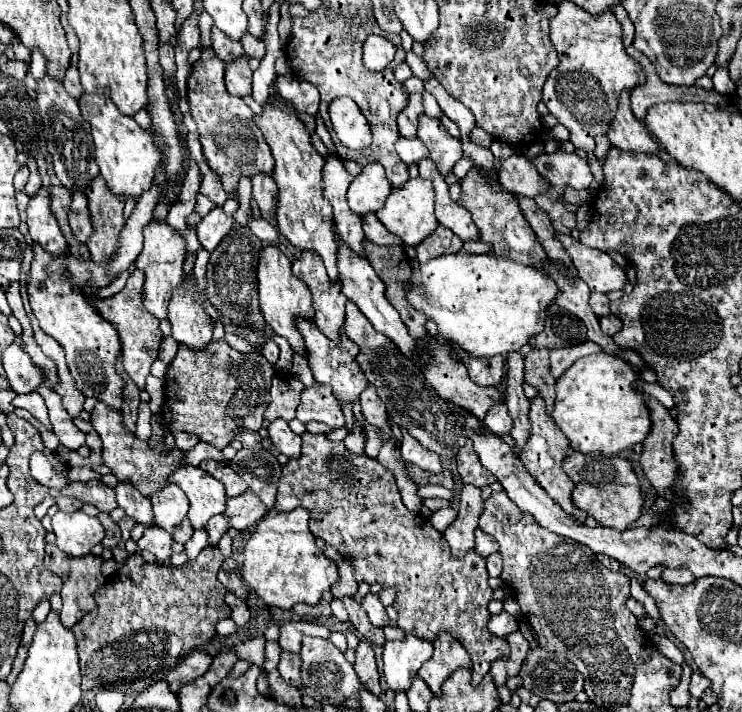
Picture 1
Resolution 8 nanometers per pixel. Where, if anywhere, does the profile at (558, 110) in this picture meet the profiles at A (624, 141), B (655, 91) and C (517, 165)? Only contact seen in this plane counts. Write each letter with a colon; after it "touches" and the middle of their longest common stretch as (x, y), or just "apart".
A: touches (616, 110)
B: touches (641, 66)
C: apart

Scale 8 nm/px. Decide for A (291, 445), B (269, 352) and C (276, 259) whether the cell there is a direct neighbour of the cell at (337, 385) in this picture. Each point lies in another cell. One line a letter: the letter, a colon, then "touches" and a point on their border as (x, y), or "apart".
A: apart
B: apart
C: touches (301, 333)

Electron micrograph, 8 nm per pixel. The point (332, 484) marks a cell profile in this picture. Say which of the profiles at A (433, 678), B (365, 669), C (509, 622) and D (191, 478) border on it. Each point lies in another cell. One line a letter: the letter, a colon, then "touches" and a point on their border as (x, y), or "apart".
A: touches (459, 642)
B: apart
C: touches (491, 632)
D: apart

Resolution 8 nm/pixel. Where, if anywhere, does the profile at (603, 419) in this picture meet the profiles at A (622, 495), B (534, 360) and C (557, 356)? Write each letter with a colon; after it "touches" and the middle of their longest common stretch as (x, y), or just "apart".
A: touches (593, 453)
B: touches (554, 398)
C: touches (578, 359)

